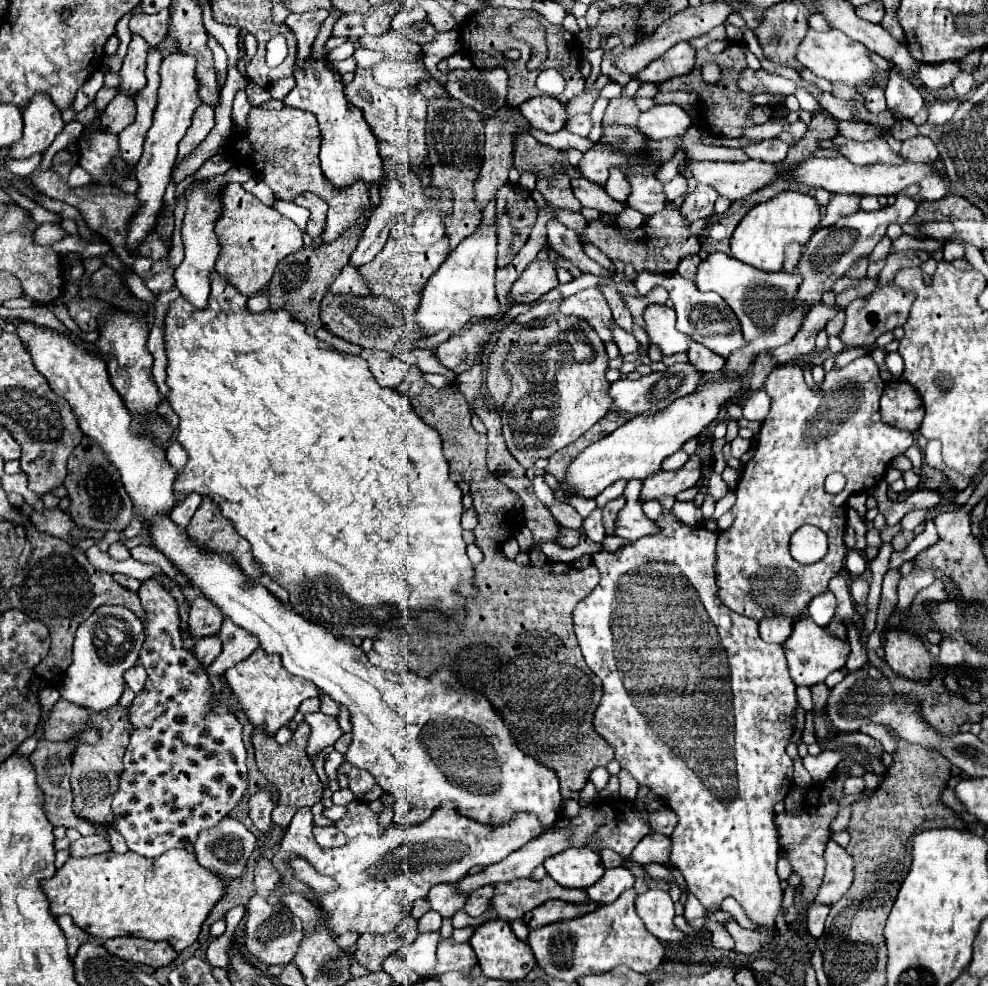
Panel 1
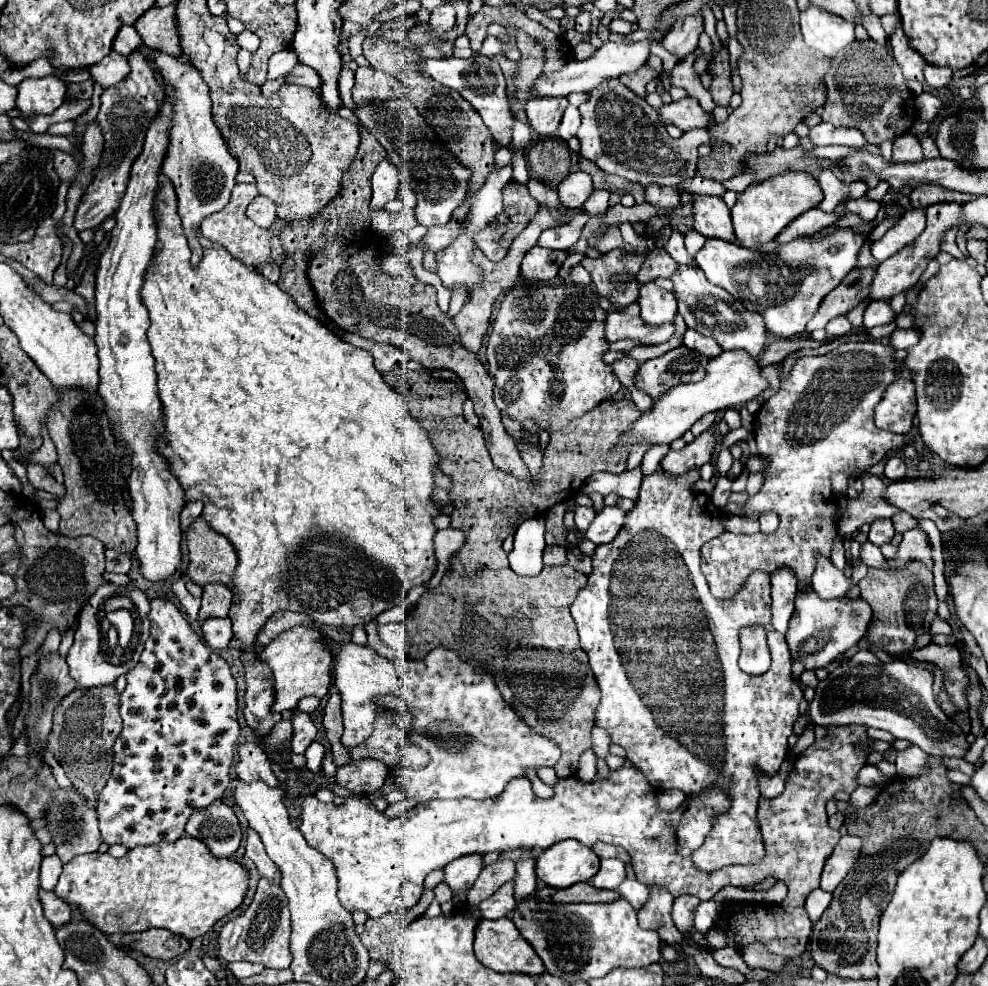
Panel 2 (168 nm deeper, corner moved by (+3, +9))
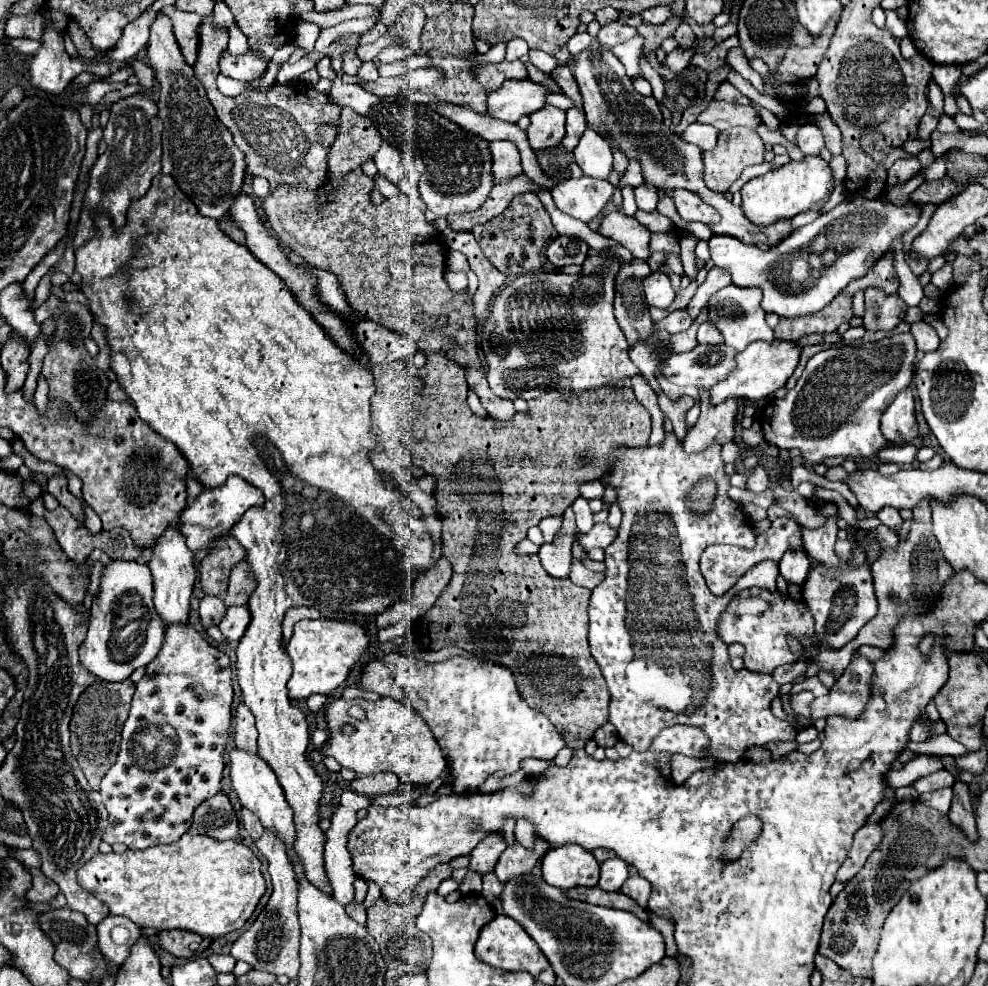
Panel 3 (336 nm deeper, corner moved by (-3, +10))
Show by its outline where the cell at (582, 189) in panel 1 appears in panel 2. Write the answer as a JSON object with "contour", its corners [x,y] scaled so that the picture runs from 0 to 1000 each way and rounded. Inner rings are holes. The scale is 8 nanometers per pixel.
{"contour":[[[577,175],[567,188],[565,188],[565,196],[567,196],[567,204],[569,208],[577,210],[577,212],[585,212],[593,206],[593,202],[599,198],[601,190],[599,190],[599,182],[595,175]]]}

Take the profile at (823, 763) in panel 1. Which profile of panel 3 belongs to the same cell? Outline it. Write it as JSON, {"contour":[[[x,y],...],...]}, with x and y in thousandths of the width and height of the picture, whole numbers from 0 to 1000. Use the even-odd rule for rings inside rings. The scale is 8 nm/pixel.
{"contour":[[[959,743],[947,745],[932,753],[921,752],[918,759],[928,766],[961,766],[970,768],[980,761],[971,753],[965,751]]]}

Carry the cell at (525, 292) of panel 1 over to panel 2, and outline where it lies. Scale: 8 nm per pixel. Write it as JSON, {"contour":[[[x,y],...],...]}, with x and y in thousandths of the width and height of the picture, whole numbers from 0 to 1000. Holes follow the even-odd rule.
{"contour":[[[543,248],[528,263],[528,281],[532,285],[559,285],[573,259],[575,255],[559,255]]]}

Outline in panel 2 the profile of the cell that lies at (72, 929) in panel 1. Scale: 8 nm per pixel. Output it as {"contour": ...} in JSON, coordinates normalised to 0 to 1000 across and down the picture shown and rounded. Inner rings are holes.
{"contour":[[[40,904],[40,912],[43,912],[43,920],[45,920],[45,928],[47,932],[55,938],[55,942],[61,942],[63,938],[71,936],[73,932],[73,922],[61,914],[53,904]]]}

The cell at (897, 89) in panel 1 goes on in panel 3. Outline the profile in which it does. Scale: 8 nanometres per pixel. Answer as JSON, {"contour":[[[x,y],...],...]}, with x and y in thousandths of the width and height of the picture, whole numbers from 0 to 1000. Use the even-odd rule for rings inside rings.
{"contour":[[[897,10],[896,14],[897,28],[902,31],[904,37],[915,39],[920,35],[917,23],[909,17],[907,11]]]}

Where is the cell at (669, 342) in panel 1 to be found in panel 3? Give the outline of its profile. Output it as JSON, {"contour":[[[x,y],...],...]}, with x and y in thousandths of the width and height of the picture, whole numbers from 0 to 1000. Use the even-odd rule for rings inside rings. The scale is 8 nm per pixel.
{"contour":[[[660,276],[658,280],[652,282],[650,286],[652,290],[652,298],[654,298],[654,306],[662,312],[670,312],[674,314],[680,304],[682,304],[682,294],[678,290],[678,284],[672,276]]]}

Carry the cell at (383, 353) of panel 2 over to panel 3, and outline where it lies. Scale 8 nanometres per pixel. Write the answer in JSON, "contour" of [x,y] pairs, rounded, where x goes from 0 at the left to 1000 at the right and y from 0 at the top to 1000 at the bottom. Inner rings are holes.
{"contour":[[[377,325],[360,327],[360,345],[377,363],[377,369],[395,369],[399,365],[413,363],[419,357],[419,347],[413,341],[397,337],[395,333],[387,333]]]}

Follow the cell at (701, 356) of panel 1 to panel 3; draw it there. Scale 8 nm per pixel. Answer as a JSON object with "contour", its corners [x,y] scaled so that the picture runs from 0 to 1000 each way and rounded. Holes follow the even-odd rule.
{"contour":[[[709,329],[706,331],[706,349],[731,349],[733,343],[729,341],[729,335],[723,329]]]}

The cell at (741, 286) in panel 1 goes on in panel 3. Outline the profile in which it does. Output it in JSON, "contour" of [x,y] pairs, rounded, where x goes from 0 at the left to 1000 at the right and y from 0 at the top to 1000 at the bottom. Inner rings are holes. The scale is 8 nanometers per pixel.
{"contour":[[[866,199],[856,201],[838,217],[832,217],[824,225],[804,233],[802,239],[791,243],[791,247],[775,256],[731,237],[723,237],[717,247],[723,268],[739,274],[741,288],[749,292],[767,290],[773,298],[771,312],[775,316],[806,323],[838,310],[860,284],[872,282],[879,272],[901,254],[903,243],[919,235],[929,221],[929,207],[917,205],[909,209],[897,201],[879,203]]]}

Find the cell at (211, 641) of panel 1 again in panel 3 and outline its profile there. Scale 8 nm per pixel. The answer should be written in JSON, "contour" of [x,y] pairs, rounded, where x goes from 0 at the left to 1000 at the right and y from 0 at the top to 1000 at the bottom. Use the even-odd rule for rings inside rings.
{"contour":[[[235,615],[235,617],[231,617],[231,621],[221,637],[235,651],[235,655],[239,655],[241,649],[247,645],[251,633],[253,633],[251,615]]]}

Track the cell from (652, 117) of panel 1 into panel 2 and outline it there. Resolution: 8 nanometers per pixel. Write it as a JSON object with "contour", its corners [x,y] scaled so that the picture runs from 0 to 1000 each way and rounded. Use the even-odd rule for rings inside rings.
{"contour":[[[692,98],[688,102],[672,104],[666,111],[666,119],[672,127],[680,125],[690,133],[696,133],[702,129],[717,129],[717,115],[700,98]]]}

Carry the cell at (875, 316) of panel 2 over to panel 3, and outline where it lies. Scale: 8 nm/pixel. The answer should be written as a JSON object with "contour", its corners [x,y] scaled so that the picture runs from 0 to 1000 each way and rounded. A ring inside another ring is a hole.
{"contour":[[[917,264],[907,266],[907,276],[909,276],[909,282],[911,282],[909,298],[913,300],[913,304],[915,304],[919,310],[929,310],[929,306],[935,302],[933,288],[931,288],[929,282],[923,278],[923,274],[921,274],[919,268],[917,268]]]}

